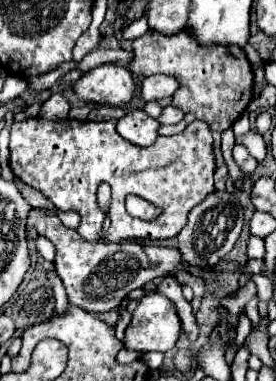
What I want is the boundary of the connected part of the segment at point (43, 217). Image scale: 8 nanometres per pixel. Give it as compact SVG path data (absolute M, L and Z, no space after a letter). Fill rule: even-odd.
M32 208L27 217L27 228L34 227L37 233L45 235L57 249L53 261L71 305L77 305L89 313L107 313L119 307L119 303L139 287L145 287L155 277L175 273L177 269L187 269L181 253L171 247L157 245L139 245L129 243L103 243L103 241L85 241L79 231L67 229L53 213L46 208Z

